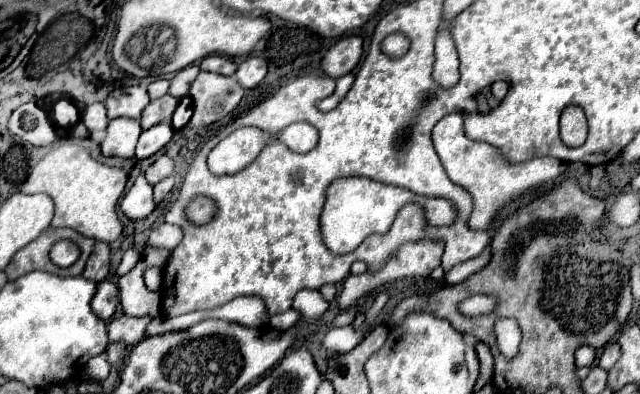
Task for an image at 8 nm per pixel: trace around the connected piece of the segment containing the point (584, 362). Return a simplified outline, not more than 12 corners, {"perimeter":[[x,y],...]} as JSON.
{"perimeter":[[590,345],[576,349],[575,364],[578,368],[594,362],[596,350]]}

